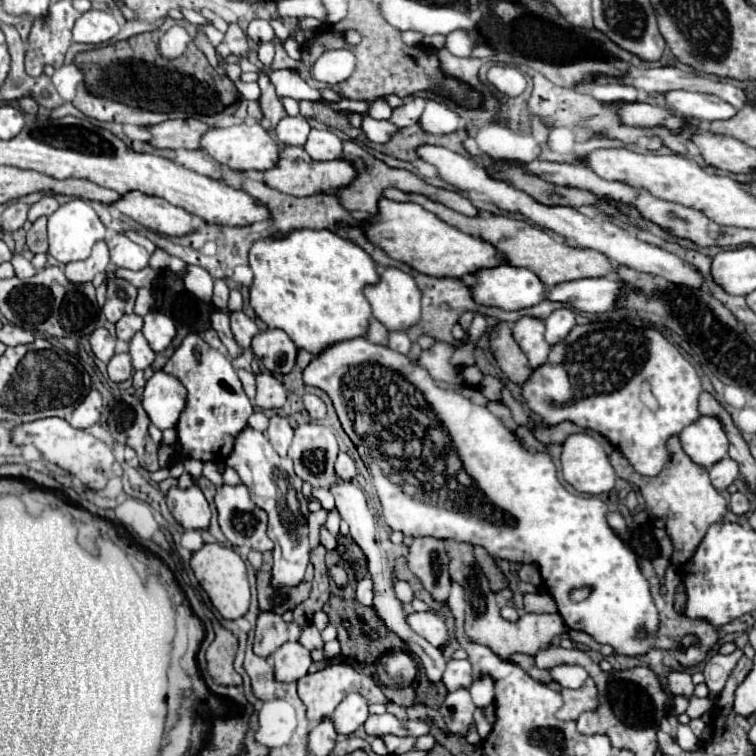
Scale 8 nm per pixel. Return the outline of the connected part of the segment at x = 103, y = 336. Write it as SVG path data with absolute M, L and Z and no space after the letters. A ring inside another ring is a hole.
M105 327L95 329L89 335L89 343L91 343L91 351L95 353L95 357L101 359L103 363L107 363L115 353L115 341L113 341L113 337L109 335L109 331Z

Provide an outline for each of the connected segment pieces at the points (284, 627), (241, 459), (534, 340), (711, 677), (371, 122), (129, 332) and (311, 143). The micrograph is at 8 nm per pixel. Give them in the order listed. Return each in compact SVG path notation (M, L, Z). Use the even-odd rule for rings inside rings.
M261 611L257 617L253 651L261 657L269 657L285 641L297 641L299 633L301 629L295 621L287 623L279 615L275 615L275 611Z
M245 427L235 437L235 447L225 459L229 467L235 467L241 483L249 487L251 499L257 507L269 513L269 537L275 541L273 549L273 585L299 585L309 563L309 539L307 539L307 501L301 495L301 479L293 471L289 457L279 457L267 437L261 431Z
M523 317L513 323L513 337L519 343L521 351L527 355L531 367L539 367L547 361L551 345L543 339L545 323L537 317Z
M737 649L737 651L733 651L731 655L713 655L713 657L707 661L707 665L705 665L705 669L703 669L703 675L705 675L705 683L707 683L709 691L711 691L711 693L709 693L709 699L711 699L711 701L715 701L717 695L721 693L727 677L731 675L731 671L733 671L733 667L735 667L735 663L737 663L737 659L739 659L741 655L743 655L743 651Z
M363 117L363 123L361 123L361 129L365 131L365 135L373 141L373 143L385 143L389 141L395 133L399 133L399 127L393 125L391 121L377 121L377 119L371 119L371 117Z
M131 313L131 315L123 315L123 319L119 319L115 325L117 325L117 337L123 341L129 341L143 327L143 319Z
M313 129L305 143L305 151L315 161L339 159L343 153L343 141L331 129Z

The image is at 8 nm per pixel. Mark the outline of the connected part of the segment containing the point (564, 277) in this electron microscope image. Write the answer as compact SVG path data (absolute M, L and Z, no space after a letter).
M387 189L383 193L383 197L393 199L393 201L413 201L413 203L419 203L421 207L425 207L431 213L435 213L445 223L461 229L463 233L469 233L469 235L475 235L475 237L483 237L485 241L493 243L499 251L503 251L507 255L507 259L509 259L511 265L525 267L525 269L531 269L533 273L537 273L539 279L547 287L555 287L559 283L577 281L577 279L585 279L585 277L607 277L607 275L611 275L611 273L617 271L617 265L611 259L607 259L607 255L603 255L601 251L581 249L581 247L571 247L571 245L559 243L549 233L545 233L539 227L533 227L527 221L515 221L515 219L503 217L503 215L495 215L493 217L493 215L485 215L485 213L481 213L477 217L465 217L465 215L461 215L461 213L445 207L443 203L435 203L435 201L423 197L423 195L405 195L399 189Z

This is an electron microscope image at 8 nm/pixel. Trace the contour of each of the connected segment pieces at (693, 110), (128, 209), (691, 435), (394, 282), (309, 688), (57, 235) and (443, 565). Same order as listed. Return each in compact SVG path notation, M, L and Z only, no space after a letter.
M669 91L667 103L683 117L693 117L699 119L701 123L727 121L733 119L739 111L731 103L719 99L717 95L695 93L695 91Z
M127 191L111 205L143 227L161 235L179 237L195 231L193 217L185 209L171 205L161 197L143 195L141 191Z
M699 417L679 433L683 451L701 467L711 467L727 457L727 435L715 417Z
M387 267L379 275L379 281L373 285L367 285L363 289L363 293L373 307L373 317L379 319L389 331L403 331L411 325L415 325L421 317L421 291L419 291L415 279L407 273L403 273L401 269Z
M333 663L321 671L307 673L303 679L297 681L297 687L299 687L297 691L299 691L301 701L307 705L309 721L321 721L323 717L331 717L335 707L341 703L341 699L351 691L365 695L369 699L369 703L385 703L385 695L381 693L381 689L373 681L373 677L363 673L361 669L357 669L357 665L353 665L353 663Z
M71 199L69 203L61 205L53 215L49 215L47 231L49 231L49 251L47 253L63 265L71 261L87 259L95 241L105 237L105 225L99 221L93 207L83 199Z
M417 537L409 547L409 569L421 579L423 587L437 599L445 601L451 589L449 555L443 539Z

